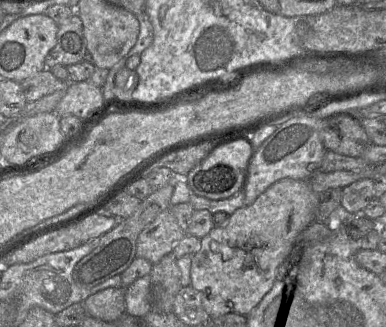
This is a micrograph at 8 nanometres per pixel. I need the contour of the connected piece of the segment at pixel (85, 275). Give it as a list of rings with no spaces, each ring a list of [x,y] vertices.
[[[167,184],[141,201],[132,216],[120,222],[98,239],[98,245],[83,257],[73,269],[73,279],[81,288],[92,288],[107,279],[123,273],[137,257],[137,239],[142,230],[158,214],[170,208],[174,187]]]

